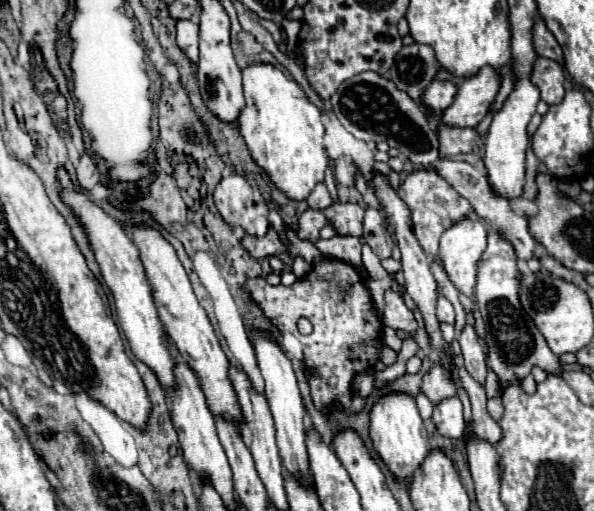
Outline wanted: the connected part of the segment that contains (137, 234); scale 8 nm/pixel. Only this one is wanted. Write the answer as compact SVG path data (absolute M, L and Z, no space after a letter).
M147 226L129 228L127 234L131 236L131 240L135 240L135 246L139 248L139 252L143 256L143 266L147 268L147 276L151 276L151 284L155 284L155 304L159 304L159 314L163 316L167 334L169 334L171 342L177 346L183 362L187 362L189 368L197 374L211 414L215 418L223 418L225 422L235 424L241 434L245 416L239 406L233 382L229 378L229 360L215 336L215 330L213 330L203 306L199 304L199 300L193 294L191 282L175 254L173 246L161 236L159 230L151 230Z

